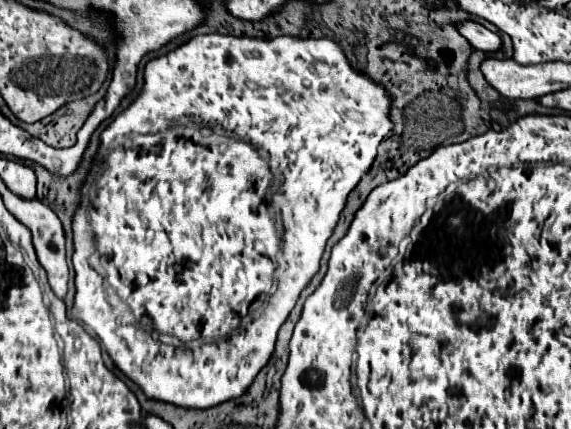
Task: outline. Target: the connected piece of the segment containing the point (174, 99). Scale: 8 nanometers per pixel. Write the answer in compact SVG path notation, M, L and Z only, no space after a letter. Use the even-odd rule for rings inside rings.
M209 33L209 35L195 35L195 37L191 37L187 43L183 43L183 45L179 45L177 49L173 49L173 51L169 51L167 55L163 55L163 57L155 57L155 59L151 59L147 65L145 65L145 69L143 69L143 89L141 89L141 93L137 95L137 99L127 107L127 109L123 109L107 127L105 127L105 131L103 131L103 135L101 135L101 145L107 145L107 151L109 151L109 147L111 147L111 153L107 155L107 159L103 161L103 171L101 171L101 175L99 175L99 179L97 179L97 195L95 195L95 199L91 199L91 209L89 209L89 221L75 221L75 229L73 229L73 247L75 247L75 251L73 251L73 269L75 269L75 303L73 303L73 309L71 309L71 318L76 320L85 331L97 342L103 351L109 353L109 357L113 359L113 363L115 363L115 367L119 367L133 383L137 383L139 387L141 387L141 391L149 397L149 399L155 399L155 401L163 401L163 403L171 403L171 405L175 405L175 407L183 407L183 409L211 409L211 407L217 407L217 405L221 405L221 403L225 403L225 401L231 401L231 399L235 399L235 397L241 397L247 389L249 389L249 385L253 383L253 379L255 379L255 375L269 363L269 359L271 359L271 355L273 355L273 351L275 351L275 339L277 339L278 331L285 323L285 319L287 319L287 315L291 313L291 309L295 307L295 303L297 303L297 299L299 299L299 295L301 295L301 291L309 285L309 281L315 277L315 273L319 271L319 261L321 261L321 255L323 255L323 251L325 251L325 243L327 243L327 239L333 235L333 229L335 229L335 225L337 225L337 221L339 221L339 215L341 215L341 211L345 209L345 203L347 203L347 197L349 197L349 193L357 187L357 183L361 181L361 177L371 169L371 165L373 165L373 161L375 161L375 157L377 157L377 147L379 147L379 143L391 133L391 129L393 129L393 121L389 119L389 111L391 111L391 95L387 93L387 89L383 87L383 85L377 85L373 79L369 79L365 73L359 73L351 63L349 63L349 59L347 59L347 55L345 55L345 51L343 51L343 47L339 45L339 43L335 43L333 39L327 39L327 37L321 37L321 39L301 39L301 37L273 37L273 39L261 39L261 37L233 37L233 35L219 35L219 33ZM183 115L187 115L187 117L191 117L191 121L193 123L201 123L199 127L191 127L189 123L185 123L185 125L179 125L175 119L177 117L183 117ZM269 165L275 165L275 169L281 173L281 177L283 177L283 185L281 185L281 193L283 193L283 199L281 199L281 195L277 195L275 199L279 199L279 205L281 205L281 211L283 211L283 223L285 223L285 235L283 235L283 249L281 249L281 237L279 237L279 229L277 229L277 225L275 225L275 217L271 217L271 213L269 213L269 205L267 205L267 189L271 187L271 183L273 183L273 179L275 179L275 175L271 173L271 167ZM105 286L111 286L111 288L115 289L115 293L117 293L119 303L115 303L114 305L127 305L129 307L129 311L133 313L133 317L135 317L135 321L133 323L123 323L121 321L121 317L117 315L117 311L109 305L109 301L107 301L107 295L105 295ZM253 311L257 311L257 315L253 317L253 321L251 321L251 325L247 327L247 331L243 333L243 335L233 335L239 327L241 327L241 319L245 317L245 315L251 315ZM153 331L159 331L161 335L169 335L169 337L175 337L175 343L173 345L165 345L165 341L163 339L155 339L155 335L153 335Z

